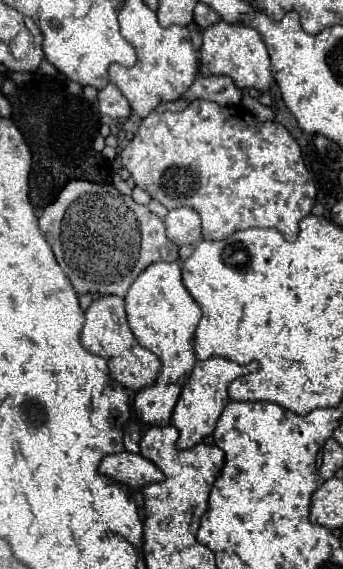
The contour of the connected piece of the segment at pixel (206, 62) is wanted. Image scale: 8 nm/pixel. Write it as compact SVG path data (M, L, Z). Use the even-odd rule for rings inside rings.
M217 22L215 26L207 28L203 32L203 46L199 52L201 68L213 76L229 76L237 88L247 90L255 88L259 92L267 92L273 76L271 76L271 60L265 48L265 42L261 40L259 32L251 26L245 26L241 22L227 24Z

